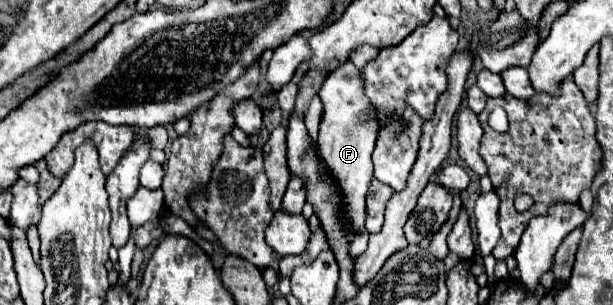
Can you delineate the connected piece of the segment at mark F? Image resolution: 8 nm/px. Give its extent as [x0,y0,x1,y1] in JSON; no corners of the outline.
[317,63,377,233]

